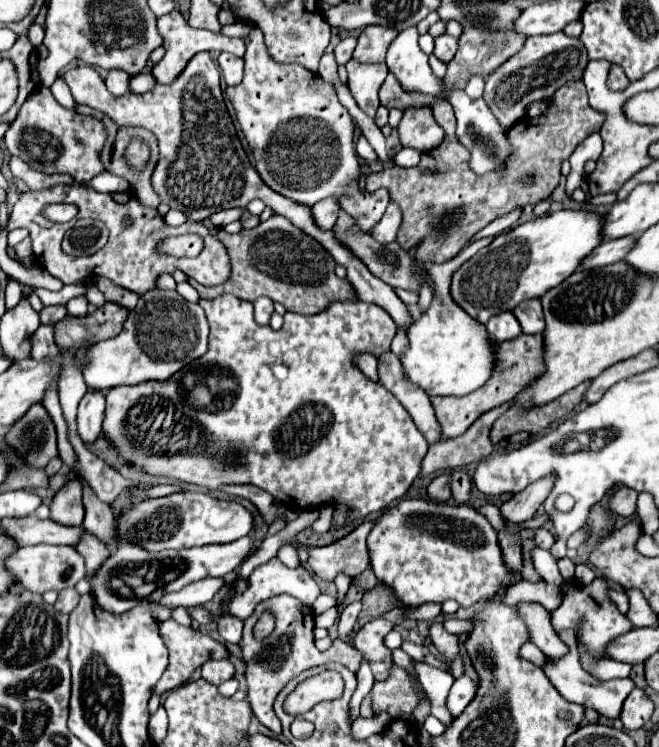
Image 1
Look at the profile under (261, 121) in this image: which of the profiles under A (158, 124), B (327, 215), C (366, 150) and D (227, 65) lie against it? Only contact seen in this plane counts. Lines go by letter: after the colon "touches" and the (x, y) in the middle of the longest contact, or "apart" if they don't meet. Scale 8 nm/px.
A: touches (278, 192)
B: touches (329, 196)
C: touches (356, 150)
D: touches (242, 74)

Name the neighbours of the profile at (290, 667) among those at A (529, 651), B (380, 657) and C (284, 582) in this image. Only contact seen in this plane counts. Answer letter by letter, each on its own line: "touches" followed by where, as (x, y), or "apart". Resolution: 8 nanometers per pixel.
A: apart
B: touches (357, 650)
C: touches (275, 596)

